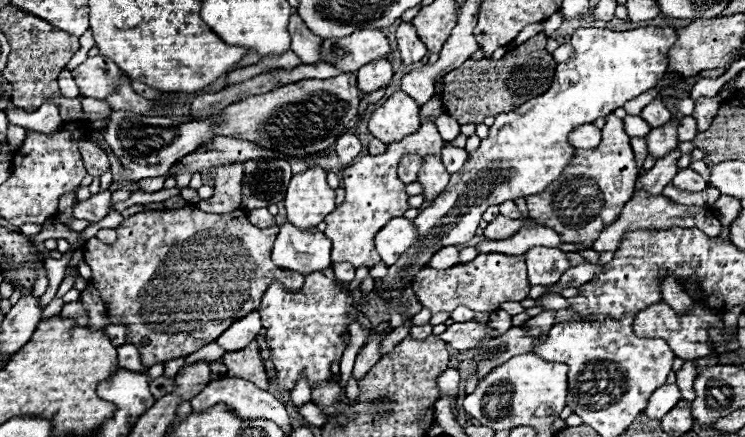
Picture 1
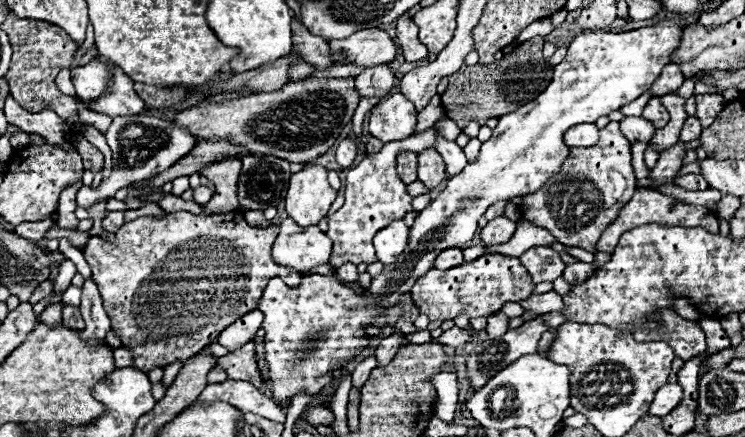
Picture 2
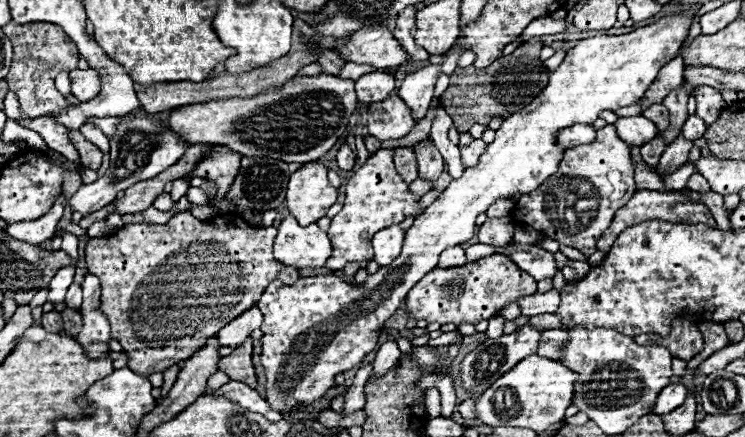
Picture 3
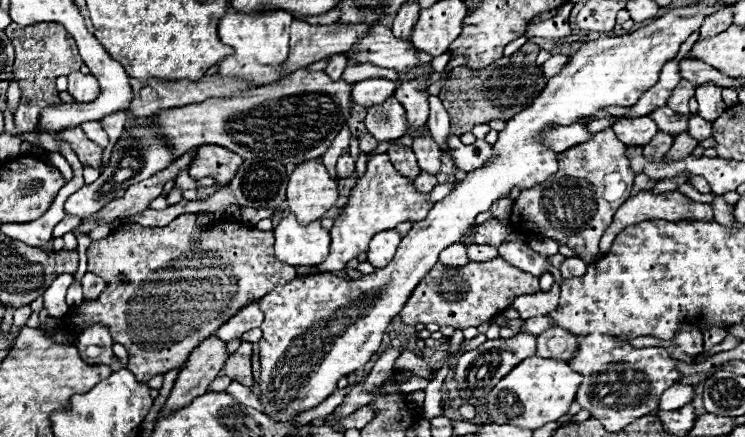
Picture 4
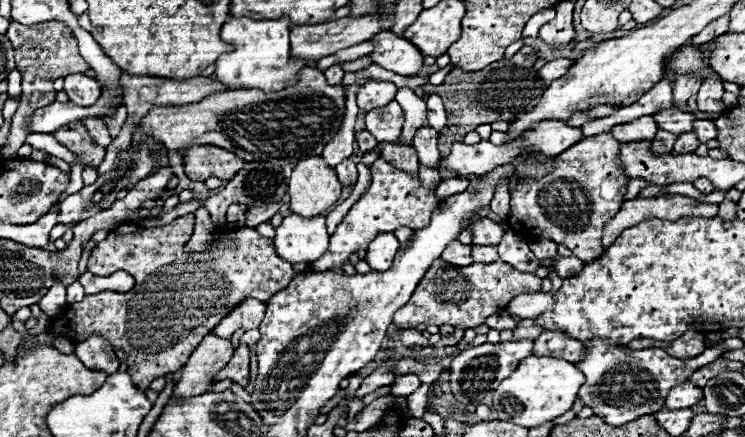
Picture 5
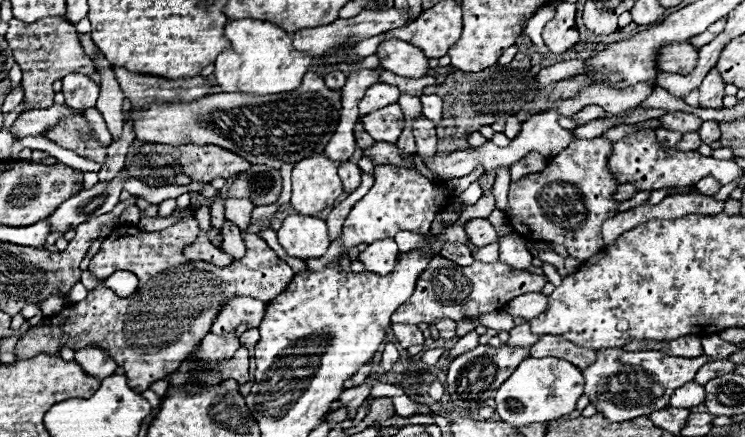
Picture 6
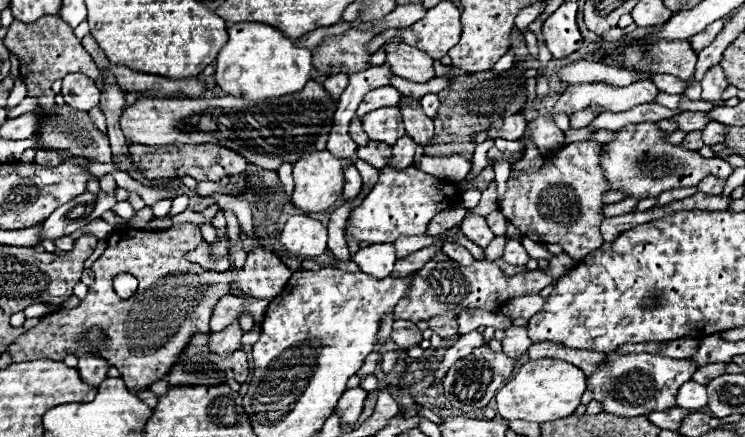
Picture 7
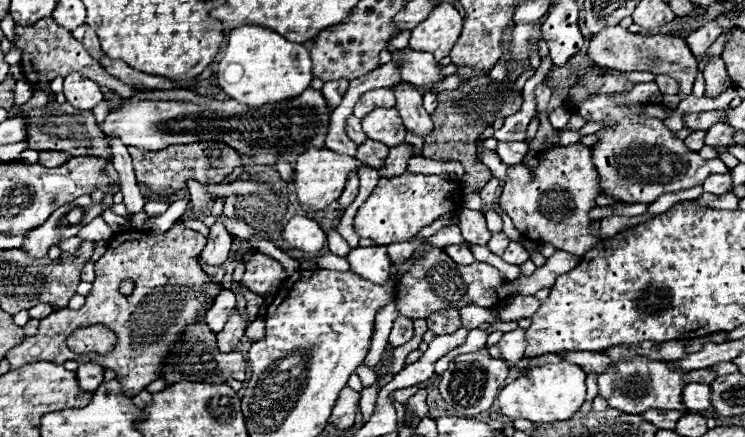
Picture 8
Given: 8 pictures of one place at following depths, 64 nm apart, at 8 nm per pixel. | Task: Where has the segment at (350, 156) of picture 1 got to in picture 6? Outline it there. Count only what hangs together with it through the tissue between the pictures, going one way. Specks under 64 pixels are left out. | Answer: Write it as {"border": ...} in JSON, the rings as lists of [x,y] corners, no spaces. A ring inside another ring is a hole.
{"border":[[[342,162],[338,166],[338,174],[342,178],[342,184],[344,184],[344,190],[346,192],[354,192],[360,184],[360,168],[354,164],[354,162]]]}

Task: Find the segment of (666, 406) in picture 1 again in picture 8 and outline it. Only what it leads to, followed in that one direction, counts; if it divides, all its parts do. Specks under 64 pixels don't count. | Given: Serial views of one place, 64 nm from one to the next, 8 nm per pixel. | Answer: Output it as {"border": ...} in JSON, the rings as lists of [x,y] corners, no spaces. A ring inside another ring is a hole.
{"border":[[[690,382],[682,390],[682,404],[690,412],[702,412],[710,408],[710,386],[708,384],[696,384]]]}

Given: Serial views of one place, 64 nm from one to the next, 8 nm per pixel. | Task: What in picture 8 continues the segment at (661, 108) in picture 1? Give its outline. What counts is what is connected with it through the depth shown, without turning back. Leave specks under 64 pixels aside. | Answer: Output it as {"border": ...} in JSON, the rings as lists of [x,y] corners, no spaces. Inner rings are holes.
{"border":[[[712,110],[712,112],[694,112],[694,114],[684,114],[684,126],[690,130],[706,130],[710,124],[722,122],[724,112],[722,110]]]}

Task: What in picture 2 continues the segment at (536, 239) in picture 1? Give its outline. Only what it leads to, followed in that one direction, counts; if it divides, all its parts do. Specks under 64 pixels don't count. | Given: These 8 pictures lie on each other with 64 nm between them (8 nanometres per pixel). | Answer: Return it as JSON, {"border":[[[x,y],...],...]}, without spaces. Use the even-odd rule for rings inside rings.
{"border":[[[520,220],[514,236],[504,244],[490,244],[486,246],[486,252],[490,254],[504,254],[504,256],[520,256],[528,248],[534,246],[550,246],[554,244],[554,236],[546,232],[546,228],[538,228],[530,224],[528,220]]]}

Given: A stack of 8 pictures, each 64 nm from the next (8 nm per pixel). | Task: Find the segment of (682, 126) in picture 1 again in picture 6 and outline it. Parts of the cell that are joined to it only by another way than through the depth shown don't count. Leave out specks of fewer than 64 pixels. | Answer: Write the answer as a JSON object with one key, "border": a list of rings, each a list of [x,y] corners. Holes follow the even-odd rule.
{"border":[[[714,120],[704,122],[704,124],[700,126],[698,134],[700,134],[700,138],[702,138],[704,144],[712,144],[712,142],[720,140],[720,128],[718,128],[718,122],[714,122]]]}

